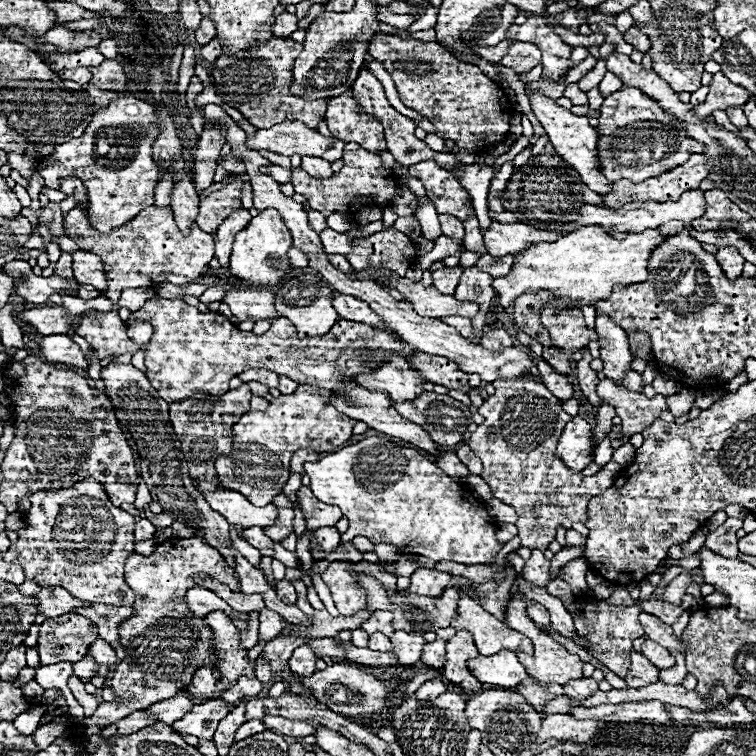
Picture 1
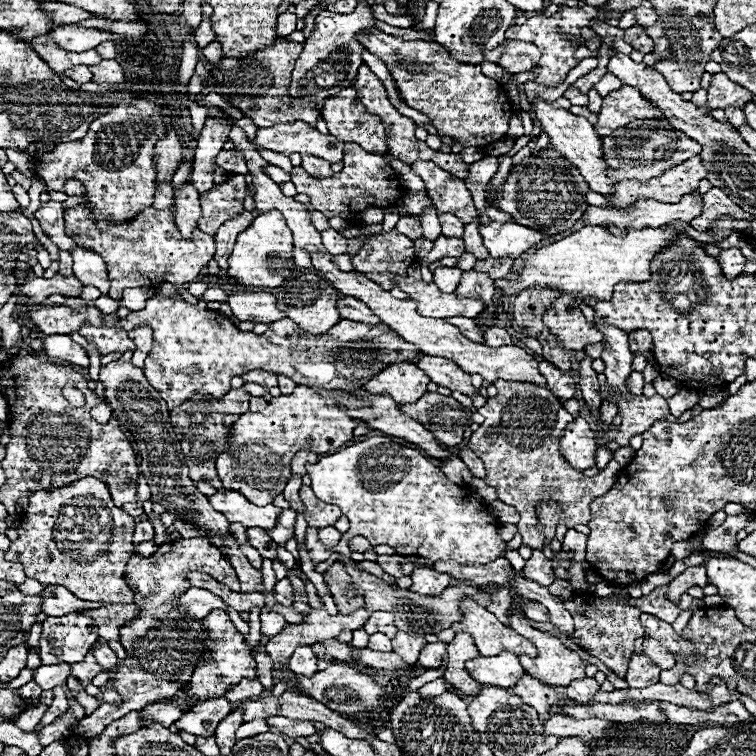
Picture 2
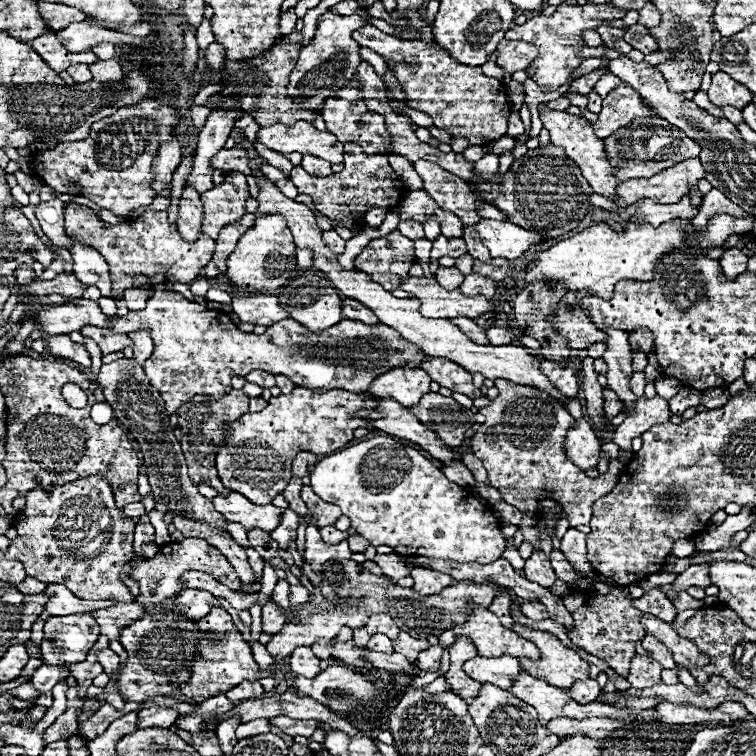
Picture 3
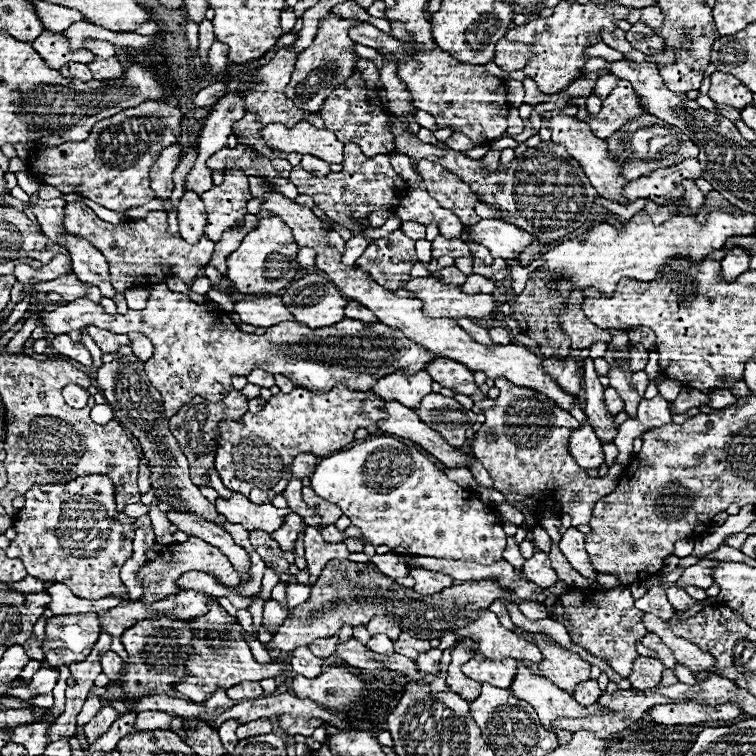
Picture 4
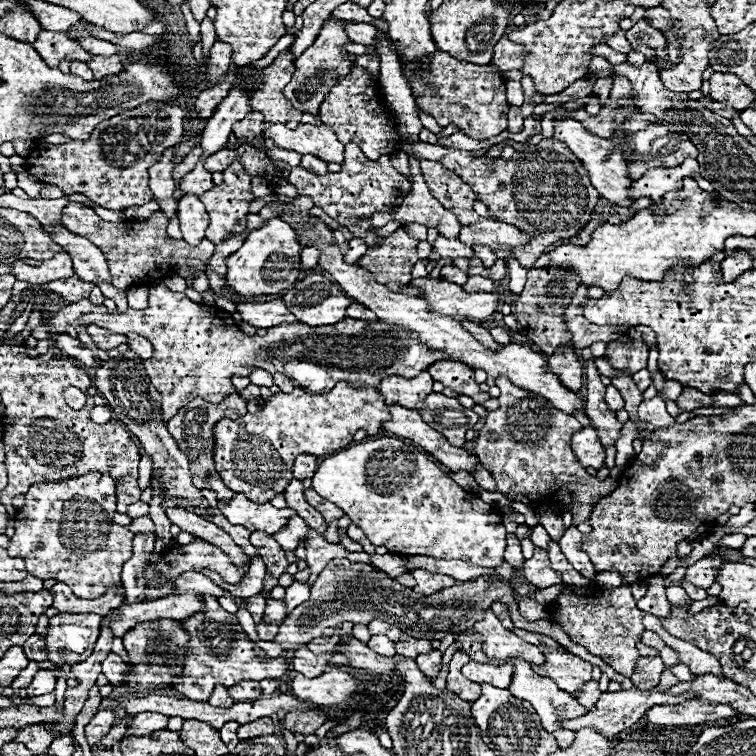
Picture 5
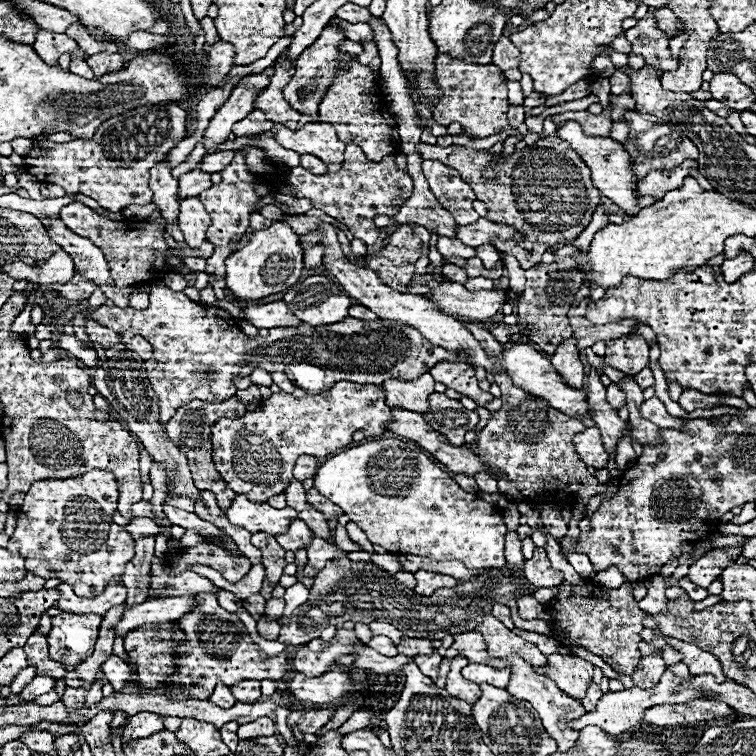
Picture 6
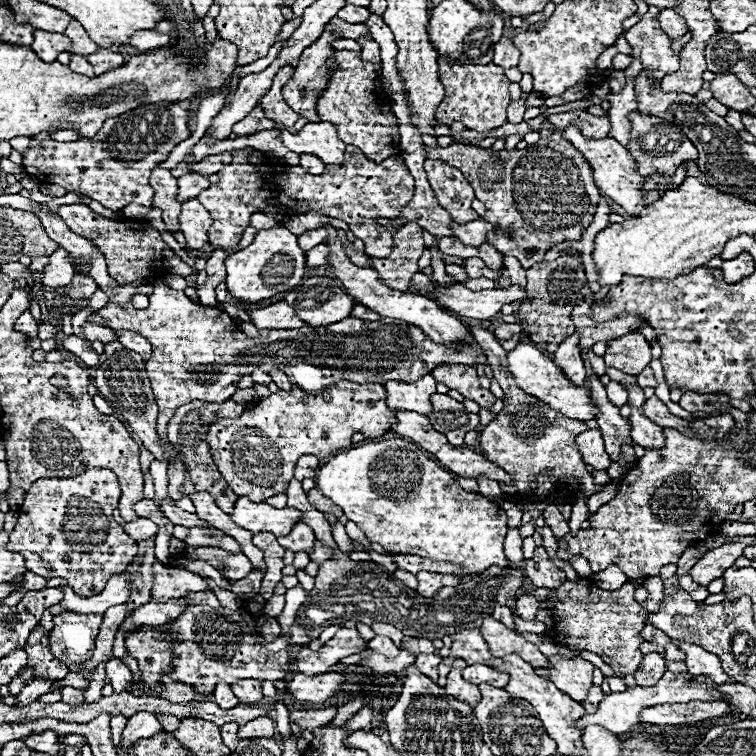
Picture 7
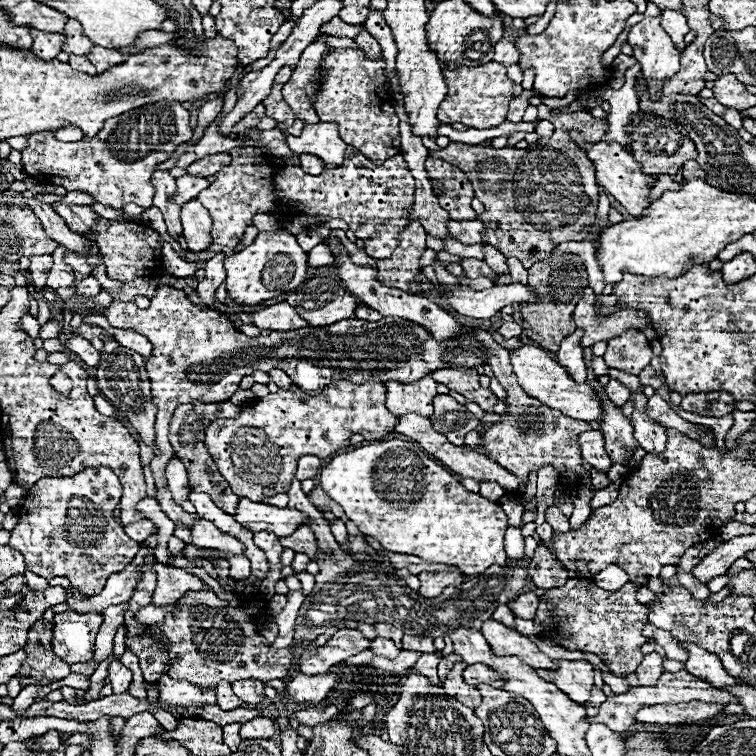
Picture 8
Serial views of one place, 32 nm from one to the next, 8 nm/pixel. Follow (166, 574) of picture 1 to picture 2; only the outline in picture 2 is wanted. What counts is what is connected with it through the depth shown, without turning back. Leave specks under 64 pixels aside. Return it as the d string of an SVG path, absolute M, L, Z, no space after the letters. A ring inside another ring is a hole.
M206 538L166 542L150 558L140 554L132 556L126 566L126 578L136 586L134 602L140 606L140 616L120 628L120 644L126 648L128 658L124 658L124 662L116 668L114 688L122 696L122 706L108 706L106 702L100 704L100 708L82 720L82 738L100 736L110 722L132 710L142 710L160 698L172 698L182 684L190 682L194 664L202 660L202 640L206 640L206 632L202 632L200 620L190 618L188 612L178 606L178 596L190 588L186 584L186 572L206 572L228 588L240 590L234 568Z

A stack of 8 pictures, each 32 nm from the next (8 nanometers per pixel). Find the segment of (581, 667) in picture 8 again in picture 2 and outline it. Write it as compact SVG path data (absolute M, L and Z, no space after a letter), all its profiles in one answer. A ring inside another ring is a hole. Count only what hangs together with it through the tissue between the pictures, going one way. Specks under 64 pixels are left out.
M514 602L512 606L514 606L514 610L512 610L512 616L510 616L510 628L516 630L520 636L528 638L530 642L534 642L536 648L538 648L538 656L536 656L536 658L520 656L520 664L524 666L524 670L526 670L530 676L534 676L534 678L538 678L538 680L542 680L542 682L550 686L568 686L568 684L574 682L574 680L586 678L586 662L580 660L580 656L578 656L576 652L568 650L568 648L566 648L558 638L554 638L552 634L532 628L532 626L524 620L524 612L520 610L522 604Z

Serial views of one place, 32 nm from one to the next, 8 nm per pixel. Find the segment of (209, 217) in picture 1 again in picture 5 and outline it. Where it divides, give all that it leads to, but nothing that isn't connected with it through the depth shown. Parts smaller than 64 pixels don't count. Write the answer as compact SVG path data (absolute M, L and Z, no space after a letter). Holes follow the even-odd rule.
M234 158L234 164L222 172L224 180L218 186L212 186L204 194L200 194L200 200L206 206L206 212L210 214L210 226L206 228L206 238L214 244L222 244L228 234L238 234L246 228L246 216L248 216L248 206L250 202L256 200L252 194L252 176L246 174L242 162Z

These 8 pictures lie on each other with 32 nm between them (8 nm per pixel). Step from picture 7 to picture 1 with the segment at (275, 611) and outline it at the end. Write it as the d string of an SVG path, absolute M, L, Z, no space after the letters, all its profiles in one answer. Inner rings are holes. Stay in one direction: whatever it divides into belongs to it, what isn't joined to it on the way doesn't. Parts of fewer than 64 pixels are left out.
M264 608L260 612L260 640L268 642L276 638L282 632L282 624L284 624L284 618L280 614Z

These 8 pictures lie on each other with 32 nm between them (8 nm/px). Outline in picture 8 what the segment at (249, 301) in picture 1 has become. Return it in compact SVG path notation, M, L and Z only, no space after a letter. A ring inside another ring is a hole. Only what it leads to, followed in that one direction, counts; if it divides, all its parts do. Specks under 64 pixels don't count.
M280 302L260 312L254 312L254 324L260 330L278 330L278 332L306 328L306 320L302 320L288 302Z

